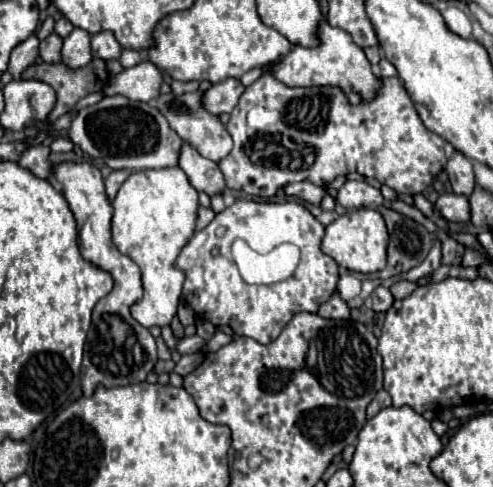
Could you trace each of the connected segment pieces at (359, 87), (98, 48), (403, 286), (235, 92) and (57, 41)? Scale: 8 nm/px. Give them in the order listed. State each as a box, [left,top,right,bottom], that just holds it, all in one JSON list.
[[270,20,380,100],[92,32,122,60],[390,280,416,298],[202,78,244,116],[40,34,62,62]]

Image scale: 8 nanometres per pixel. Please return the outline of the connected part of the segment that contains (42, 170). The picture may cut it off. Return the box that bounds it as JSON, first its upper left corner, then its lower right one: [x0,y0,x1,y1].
[18,144,52,178]

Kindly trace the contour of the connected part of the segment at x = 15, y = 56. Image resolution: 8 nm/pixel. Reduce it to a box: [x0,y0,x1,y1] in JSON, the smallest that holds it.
[8,36,38,80]

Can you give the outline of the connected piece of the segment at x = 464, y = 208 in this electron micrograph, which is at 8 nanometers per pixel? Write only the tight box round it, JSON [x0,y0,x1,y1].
[434,194,470,222]

